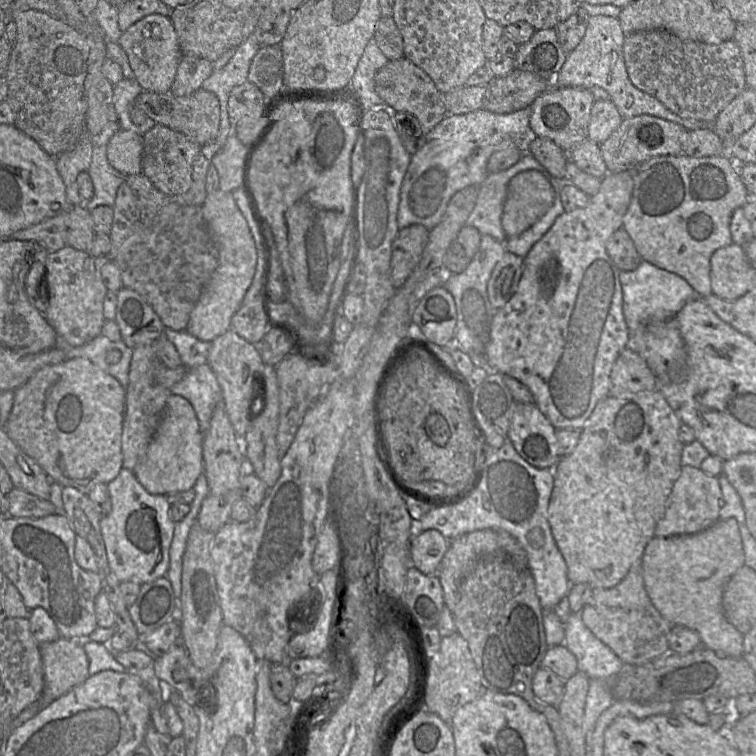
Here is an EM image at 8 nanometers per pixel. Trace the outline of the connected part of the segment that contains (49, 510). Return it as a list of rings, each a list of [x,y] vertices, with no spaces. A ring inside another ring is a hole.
[[[13,487],[5,495],[5,512],[13,517],[41,518],[53,514],[55,507],[50,500]]]

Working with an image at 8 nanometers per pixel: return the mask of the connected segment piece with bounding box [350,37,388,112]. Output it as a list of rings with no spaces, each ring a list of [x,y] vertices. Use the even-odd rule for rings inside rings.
[[[372,37],[357,64],[350,86],[364,109],[385,108],[380,96],[375,91],[375,74],[388,62]]]

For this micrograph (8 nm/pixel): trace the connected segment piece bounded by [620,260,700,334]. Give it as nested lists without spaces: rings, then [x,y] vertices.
[[[644,260],[635,270],[620,270],[620,283],[623,294],[623,314],[630,334],[648,321],[674,318],[687,302],[700,297],[681,276]]]

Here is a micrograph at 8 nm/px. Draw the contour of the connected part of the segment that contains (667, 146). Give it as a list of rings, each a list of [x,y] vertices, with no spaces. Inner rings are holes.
[[[651,115],[623,119],[620,126],[600,145],[608,172],[635,170],[642,162],[657,156],[680,155],[689,131],[683,126]]]

